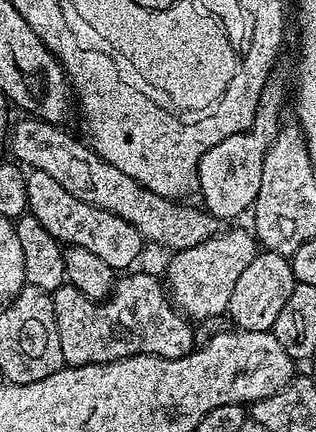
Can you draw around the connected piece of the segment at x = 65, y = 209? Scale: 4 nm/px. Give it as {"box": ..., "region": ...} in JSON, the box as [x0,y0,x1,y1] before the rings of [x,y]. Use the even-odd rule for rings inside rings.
{"box":[26,169,146,269],"region":[[[35,169],[28,171],[26,197],[28,211],[38,217],[38,221],[42,221],[42,229],[46,229],[50,237],[54,237],[62,245],[90,249],[90,253],[102,257],[102,261],[106,261],[106,265],[114,269],[131,268],[131,263],[139,257],[140,250],[146,247],[145,239],[140,236],[138,229],[134,229],[134,225],[114,213],[86,205],[86,201],[78,201],[74,193],[66,193],[66,189],[62,189],[62,185],[58,185],[58,181],[54,181],[54,177],[46,173]]]}

